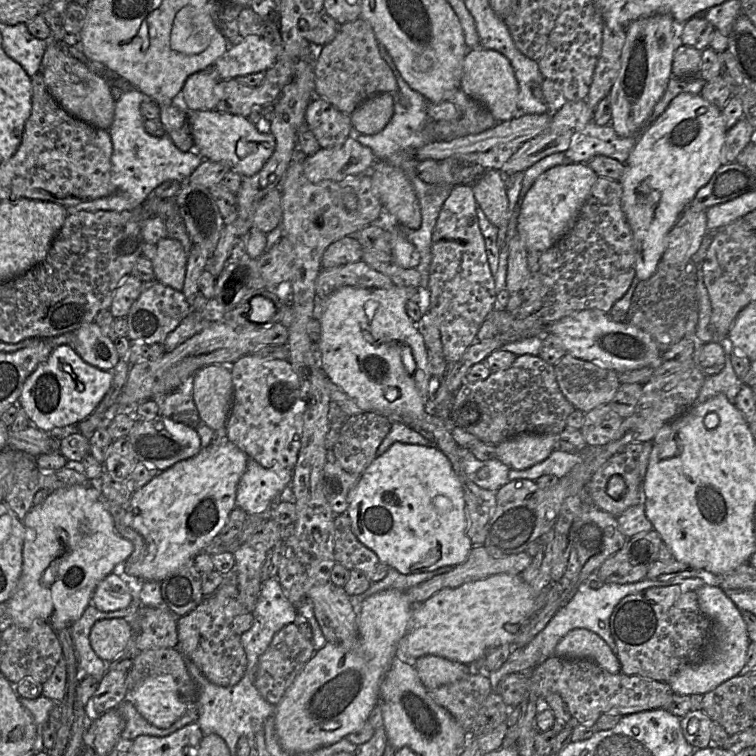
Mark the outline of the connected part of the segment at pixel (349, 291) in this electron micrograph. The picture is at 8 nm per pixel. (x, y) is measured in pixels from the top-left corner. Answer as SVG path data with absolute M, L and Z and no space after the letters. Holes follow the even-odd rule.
M397 285L392 286L388 289L380 289L380 288L358 288L352 286L343 286L332 293L329 297L324 300L318 300L317 295L315 297L315 308L314 308L314 318L320 321L321 325L321 337L318 342L318 346L320 348L322 354L322 369L326 376L329 378L331 382L335 385L339 386L349 397L351 397L356 404L364 411L364 412L373 412L380 415L383 415L390 422L407 422L414 423L415 421L419 421L421 416L426 412L425 403L432 398L435 394L435 378L429 371L428 367L428 356L427 349L424 344L423 338L421 334L417 330L417 325L408 317L405 309L406 302L412 300L416 303L422 299L422 288L413 288L413 287L400 287ZM407 347L413 358L413 362L415 365L413 372L407 372L405 363L403 361L403 348ZM388 388L397 388L399 391L399 397L394 401L388 401L385 397L385 392Z

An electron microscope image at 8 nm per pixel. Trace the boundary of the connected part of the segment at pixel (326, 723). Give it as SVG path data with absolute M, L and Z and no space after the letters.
M384 590L367 597L357 616L358 641L351 649L344 649L327 641L304 666L280 702L275 705L274 719L282 748L293 754L313 752L330 746L360 728L378 704L380 686L396 657L399 641L409 630L413 605L406 591Z

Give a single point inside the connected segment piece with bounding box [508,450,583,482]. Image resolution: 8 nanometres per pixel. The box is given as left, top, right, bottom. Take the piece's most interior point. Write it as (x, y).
(559, 463)

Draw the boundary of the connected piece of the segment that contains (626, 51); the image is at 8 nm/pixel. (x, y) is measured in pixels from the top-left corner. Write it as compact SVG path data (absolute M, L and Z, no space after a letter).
M656 14L630 22L626 28L621 66L609 93L611 124L620 137L632 137L640 132L663 96L672 76L675 50L682 45L674 35L674 19L668 14Z

